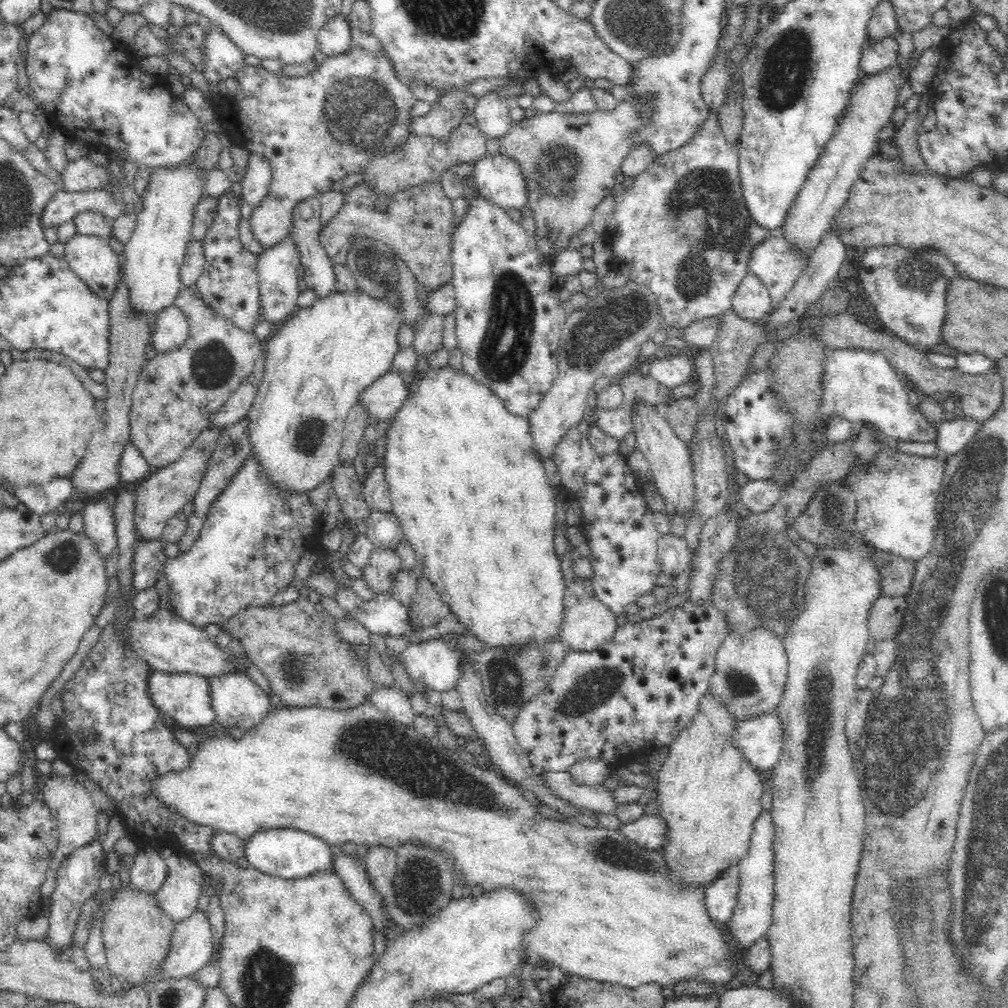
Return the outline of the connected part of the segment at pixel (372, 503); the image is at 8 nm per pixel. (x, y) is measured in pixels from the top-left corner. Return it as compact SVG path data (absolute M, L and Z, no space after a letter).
M378 456L378 465L368 472L362 483L362 494L371 510L390 512L392 501L385 479L385 458Z

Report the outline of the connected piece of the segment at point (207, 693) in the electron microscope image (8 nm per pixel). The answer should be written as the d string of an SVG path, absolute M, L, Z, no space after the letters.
M154 670L149 678L149 695L162 717L180 726L210 726L215 720L212 686L209 679L190 673Z

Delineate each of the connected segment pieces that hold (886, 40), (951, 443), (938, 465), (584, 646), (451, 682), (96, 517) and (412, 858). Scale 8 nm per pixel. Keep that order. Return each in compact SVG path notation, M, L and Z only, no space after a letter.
M869 32L867 35L859 60L859 72L864 75L886 70L899 57L899 45L892 35L883 36L882 39L872 39Z
M956 418L938 425L937 440L934 442L946 455L956 455L964 450L982 427L983 422L972 418Z
M888 445L876 458L876 464L869 469L856 469L845 478L845 486L852 493L857 504L855 524L858 533L876 550L896 554L905 559L921 559L933 549L938 528L937 496L943 480L945 460L915 456L899 452Z
M575 578L574 582L567 585L564 598L565 618L559 640L567 645L568 650L593 651L614 636L618 628L616 614L598 600L589 578Z
M442 639L411 642L401 656L405 671L419 688L430 688L439 693L455 688L461 660Z
M106 500L88 501L81 511L84 518L85 535L94 543L94 549L106 560L116 548L116 534L111 507Z
M416 845L400 846L398 849L387 849L373 846L362 858L366 870L367 882L379 894L383 906L383 914L387 920L406 931L415 928L426 918L437 914L452 900L452 890L455 885L454 876L450 874L450 864L442 853L428 848L418 848Z

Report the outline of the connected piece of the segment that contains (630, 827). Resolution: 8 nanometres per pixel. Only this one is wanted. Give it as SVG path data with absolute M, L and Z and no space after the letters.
M644 814L630 822L618 824L617 830L634 844L649 851L658 851L666 834L662 819L656 814Z

